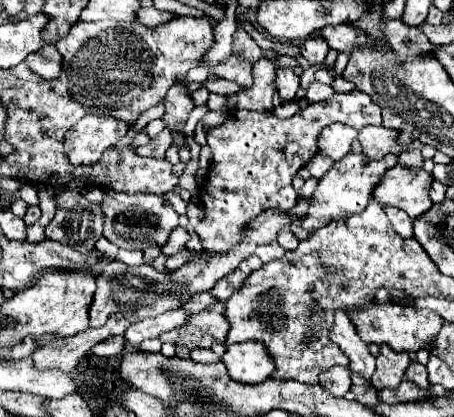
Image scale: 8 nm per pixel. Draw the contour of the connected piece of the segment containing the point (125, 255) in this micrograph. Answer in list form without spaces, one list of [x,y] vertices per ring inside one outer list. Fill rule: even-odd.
[[[119,250],[117,260],[125,262],[125,264],[129,264],[129,266],[145,264],[145,260],[143,260],[143,252],[141,252],[141,250]]]

